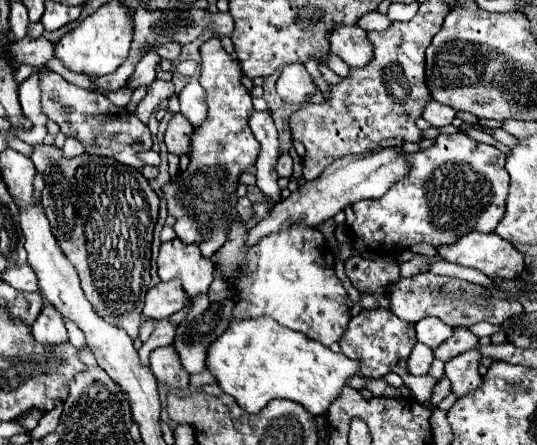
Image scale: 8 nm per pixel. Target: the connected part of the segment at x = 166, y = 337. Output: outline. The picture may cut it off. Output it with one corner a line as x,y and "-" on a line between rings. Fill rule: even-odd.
161,320
155,328
155,332
149,336
147,342
143,342
143,346
137,350
139,352
139,360
143,366
147,366
147,356
155,350
155,348
161,348
161,346
169,346
173,342
173,336
175,336
175,326
169,324
167,320

